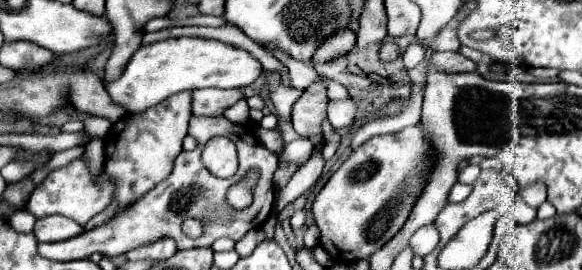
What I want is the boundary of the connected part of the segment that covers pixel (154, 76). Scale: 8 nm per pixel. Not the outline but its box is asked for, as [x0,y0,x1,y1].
[106,39,262,113]

